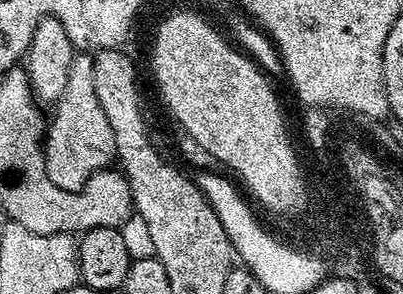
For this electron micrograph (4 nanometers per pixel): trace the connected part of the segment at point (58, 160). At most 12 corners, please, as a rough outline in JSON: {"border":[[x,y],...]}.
{"border":[[75,53],[44,134],[46,171],[81,191],[116,158],[94,60]]}

